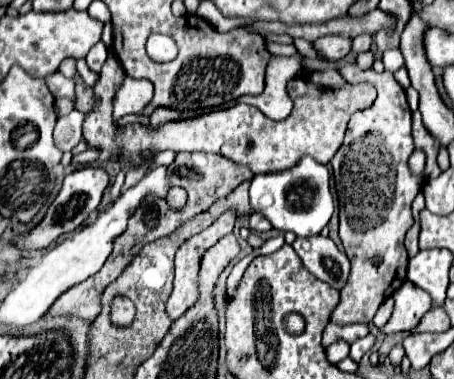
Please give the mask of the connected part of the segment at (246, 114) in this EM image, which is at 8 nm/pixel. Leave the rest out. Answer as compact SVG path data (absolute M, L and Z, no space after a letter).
M110 50L108 60L94 84L94 96L98 106L94 106L94 110L88 112L82 128L88 146L114 154L124 154L124 156L136 156L146 148L156 148L156 150L170 148L174 152L216 152L238 164L248 166L254 174L280 172L292 168L302 156L314 156L322 164L330 162L332 156L338 152L338 148L342 146L348 118L356 110L364 110L372 106L372 102L376 100L376 88L372 84L344 84L340 88L324 88L308 78L298 76L288 82L288 96L294 102L294 110L286 120L280 122L268 120L254 106L234 104L230 108L216 110L192 120L168 122L158 130L140 124L114 128L110 112L114 106L114 94L120 88L122 80L124 80L124 70L120 68L120 62L114 58L114 52Z

